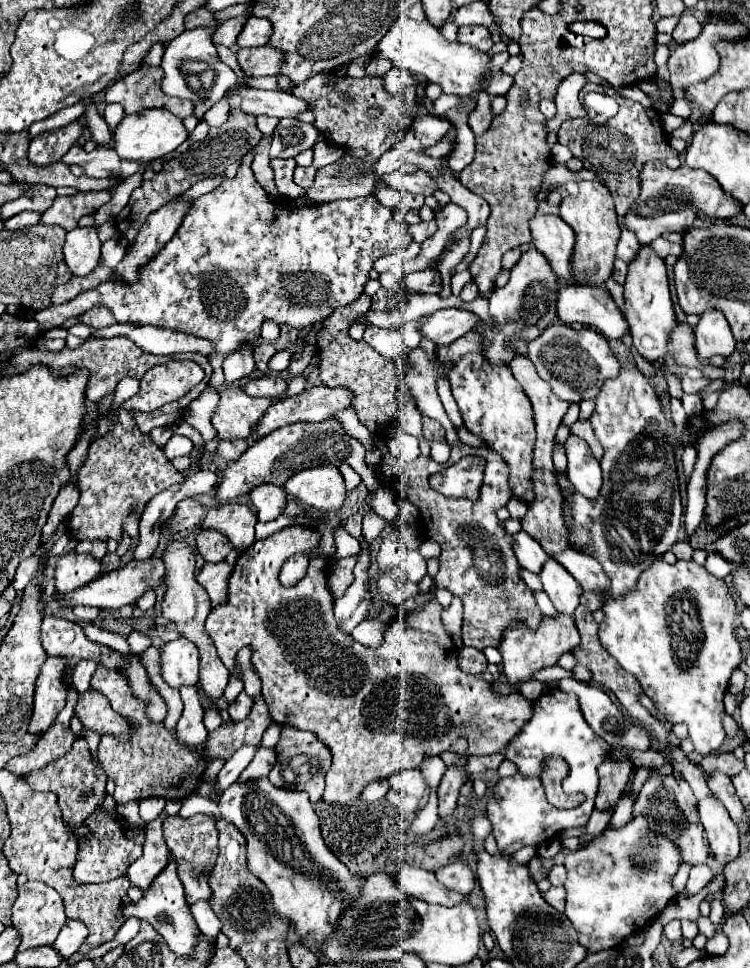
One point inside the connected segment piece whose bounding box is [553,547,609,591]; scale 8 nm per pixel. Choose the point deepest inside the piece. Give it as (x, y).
(587, 571)

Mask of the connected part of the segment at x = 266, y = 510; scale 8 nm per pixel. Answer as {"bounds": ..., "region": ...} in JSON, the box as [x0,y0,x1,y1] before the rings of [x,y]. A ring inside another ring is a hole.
{"bounds":[249,485,285,521],"region":[[[259,485],[259,489],[253,489],[249,493],[251,505],[257,509],[257,515],[261,521],[273,521],[277,519],[285,509],[285,493],[277,485]]]}

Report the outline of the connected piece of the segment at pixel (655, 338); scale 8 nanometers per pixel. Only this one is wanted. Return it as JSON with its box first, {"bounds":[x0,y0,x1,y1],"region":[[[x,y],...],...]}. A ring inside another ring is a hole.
{"bounds":[623,245,677,363],"region":[[[643,245],[635,261],[629,265],[627,281],[623,285],[625,289],[625,319],[631,329],[633,345],[641,357],[645,357],[649,363],[657,359],[665,359],[667,345],[671,343],[671,333],[677,323],[673,313],[673,301],[669,293],[669,281],[665,273],[665,263],[659,259],[649,245]]]}

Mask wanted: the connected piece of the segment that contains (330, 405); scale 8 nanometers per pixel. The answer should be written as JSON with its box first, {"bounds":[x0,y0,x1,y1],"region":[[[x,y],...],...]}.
{"bounds":[253,385,353,439],"region":[[[319,385],[319,387],[309,387],[305,389],[303,393],[295,395],[295,397],[285,397],[285,399],[279,399],[277,403],[273,403],[267,413],[263,415],[263,419],[259,421],[259,425],[253,429],[253,439],[259,439],[259,437],[265,437],[267,433],[279,429],[279,427],[285,427],[285,425],[291,425],[291,423],[299,423],[299,421],[327,421],[331,417],[335,417],[335,413],[339,413],[339,409],[347,409],[347,407],[353,407],[353,401],[351,401],[351,393],[349,389],[343,389],[343,387],[325,387],[325,385]]]}

